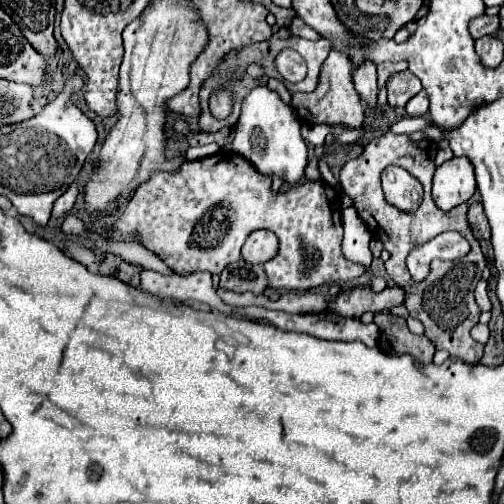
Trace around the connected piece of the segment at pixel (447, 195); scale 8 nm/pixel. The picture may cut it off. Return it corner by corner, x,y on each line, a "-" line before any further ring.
452,158
436,168
432,182
432,198
438,208
452,210
466,202
476,190
474,170
468,158

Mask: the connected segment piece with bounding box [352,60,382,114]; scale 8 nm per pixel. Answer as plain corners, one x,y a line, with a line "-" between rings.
362,62
352,70
352,78
354,78
354,86
360,94
360,98
376,110
376,114
382,114
382,110
376,104
376,96
378,96
378,86
376,86
376,64
374,62

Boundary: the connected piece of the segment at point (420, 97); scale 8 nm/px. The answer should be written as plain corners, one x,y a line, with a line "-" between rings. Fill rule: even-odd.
418,92
408,104
406,104
406,114
408,116
426,116
428,114
428,96
422,92

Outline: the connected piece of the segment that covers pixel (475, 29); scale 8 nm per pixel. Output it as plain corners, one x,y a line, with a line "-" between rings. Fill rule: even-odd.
478,16
470,22
470,34
472,38
482,38
496,34
500,30
500,18
498,16

